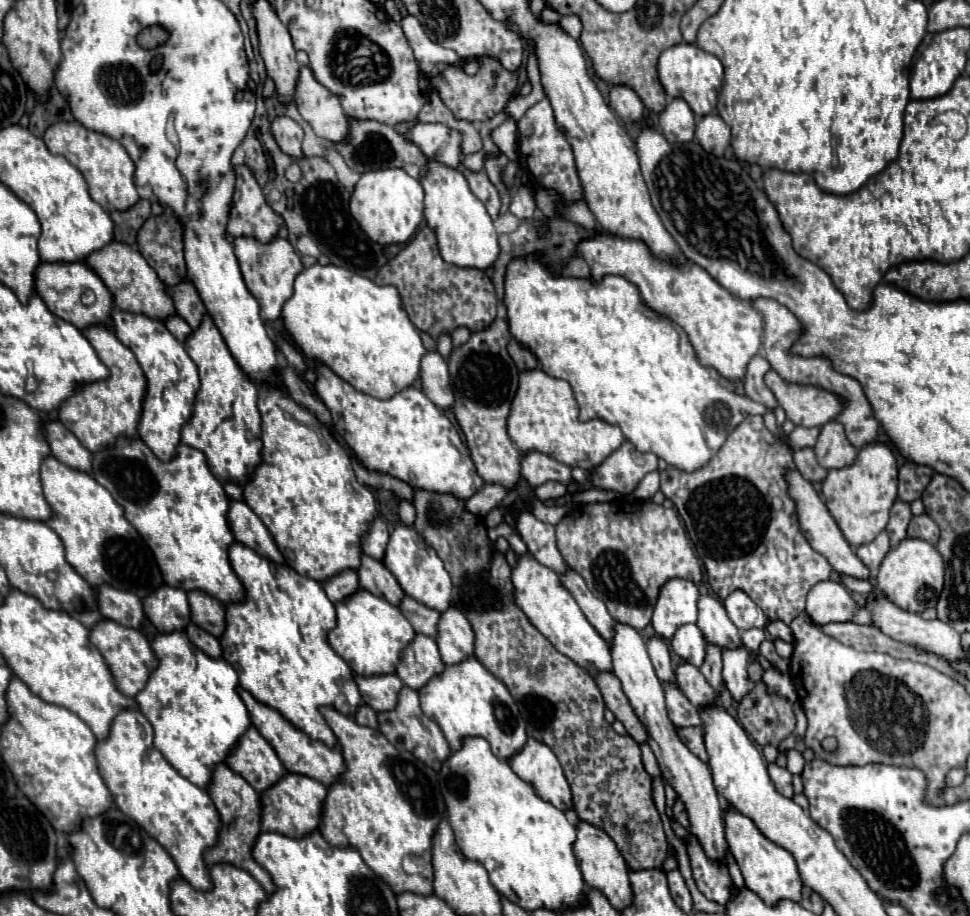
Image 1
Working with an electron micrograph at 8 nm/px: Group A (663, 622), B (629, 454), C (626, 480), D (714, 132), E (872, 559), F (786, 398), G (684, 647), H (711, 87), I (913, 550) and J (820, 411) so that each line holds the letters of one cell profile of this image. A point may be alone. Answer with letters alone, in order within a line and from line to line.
A
B C
D
E
F J
G
H
I

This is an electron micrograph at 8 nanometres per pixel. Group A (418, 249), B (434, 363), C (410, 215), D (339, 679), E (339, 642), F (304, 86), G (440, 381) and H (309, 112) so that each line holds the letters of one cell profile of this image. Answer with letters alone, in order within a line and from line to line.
A
B G
C
D
E
F H

